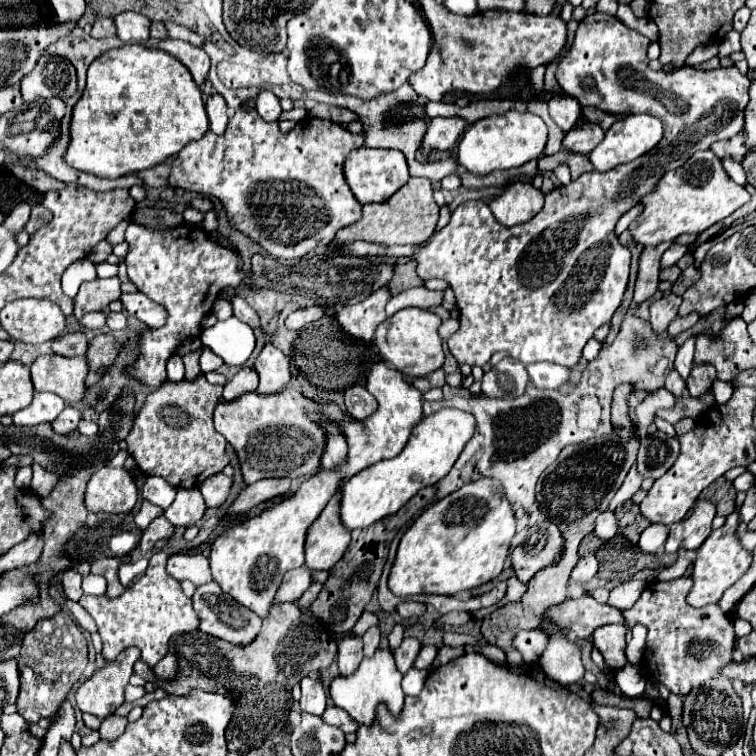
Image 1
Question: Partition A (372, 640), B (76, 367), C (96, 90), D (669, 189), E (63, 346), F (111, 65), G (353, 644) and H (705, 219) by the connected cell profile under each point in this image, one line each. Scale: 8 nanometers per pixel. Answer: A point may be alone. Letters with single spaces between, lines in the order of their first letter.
A
B
C F
D H
E
G

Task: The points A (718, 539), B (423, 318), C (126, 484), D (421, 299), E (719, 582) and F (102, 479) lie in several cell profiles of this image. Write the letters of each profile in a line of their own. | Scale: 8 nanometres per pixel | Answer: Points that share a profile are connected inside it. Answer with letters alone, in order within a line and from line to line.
A E
B
C F
D

